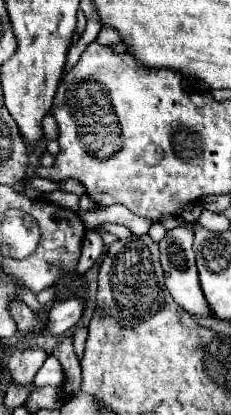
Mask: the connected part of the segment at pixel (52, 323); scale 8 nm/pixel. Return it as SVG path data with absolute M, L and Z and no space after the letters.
M79 297L67 299L67 301L59 301L53 305L53 309L49 311L49 323L45 323L45 333L47 335L63 335L65 331L73 329L83 313L83 303Z

